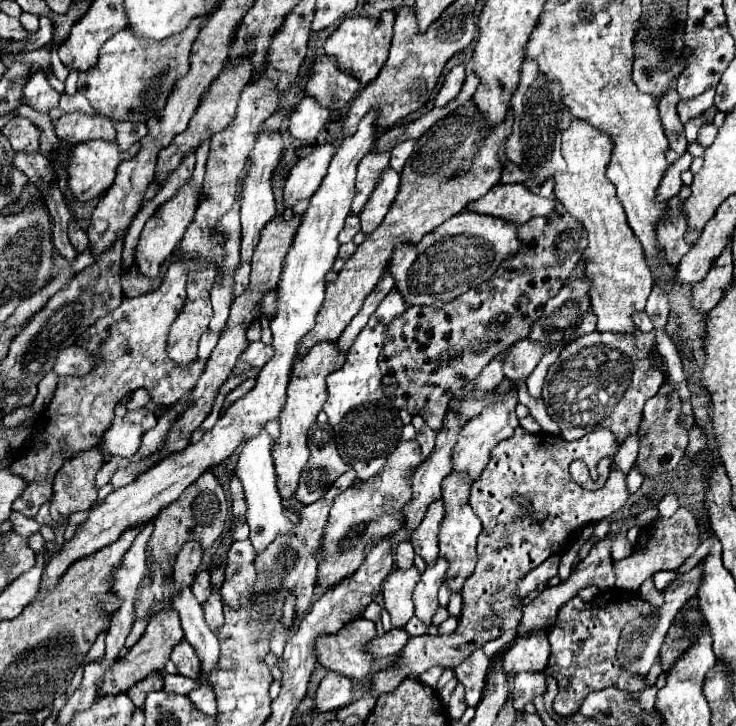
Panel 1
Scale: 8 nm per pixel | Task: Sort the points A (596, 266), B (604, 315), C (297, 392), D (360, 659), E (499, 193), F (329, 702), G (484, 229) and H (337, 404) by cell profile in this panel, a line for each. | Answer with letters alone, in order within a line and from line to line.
A B
C
D
E
F
G
H

